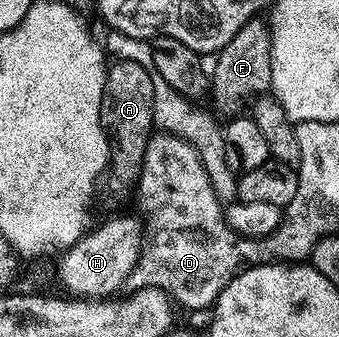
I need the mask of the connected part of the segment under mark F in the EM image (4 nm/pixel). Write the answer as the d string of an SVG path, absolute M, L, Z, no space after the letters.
M253 18L247 21L216 53L216 59L218 61L214 64L214 72L212 68L212 96L214 92L213 111L219 117L233 118L245 113L251 101L271 91L272 54L270 33L265 19Z

